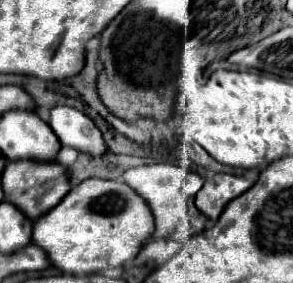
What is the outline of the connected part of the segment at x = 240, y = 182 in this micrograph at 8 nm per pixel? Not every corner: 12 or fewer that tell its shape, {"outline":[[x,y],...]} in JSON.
{"outline":[[215,174],[195,196],[197,208],[217,220],[251,182]]}

